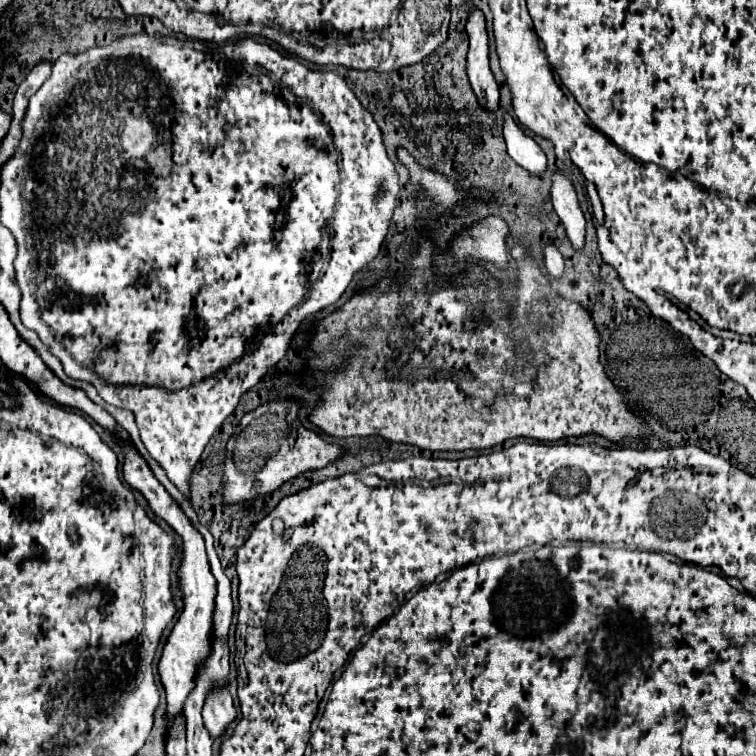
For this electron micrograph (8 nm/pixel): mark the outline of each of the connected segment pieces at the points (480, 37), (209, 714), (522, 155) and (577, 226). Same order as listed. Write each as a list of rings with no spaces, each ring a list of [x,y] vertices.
[[[474,9],[468,15],[466,21],[466,33],[470,41],[468,49],[468,79],[472,83],[472,89],[480,101],[490,111],[498,109],[498,85],[494,81],[494,75],[488,65],[488,35],[486,35],[486,23],[482,11]]]
[[[216,689],[206,701],[202,717],[210,737],[222,737],[226,733],[226,727],[236,719],[236,709],[230,693],[226,689]]]
[[[504,113],[504,139],[508,145],[508,155],[530,175],[540,175],[546,171],[544,151],[534,143],[534,139],[524,135],[510,113]]]
[[[562,173],[552,175],[552,203],[560,221],[566,227],[566,233],[574,245],[574,249],[584,247],[584,215],[576,199],[576,191],[570,179]]]

